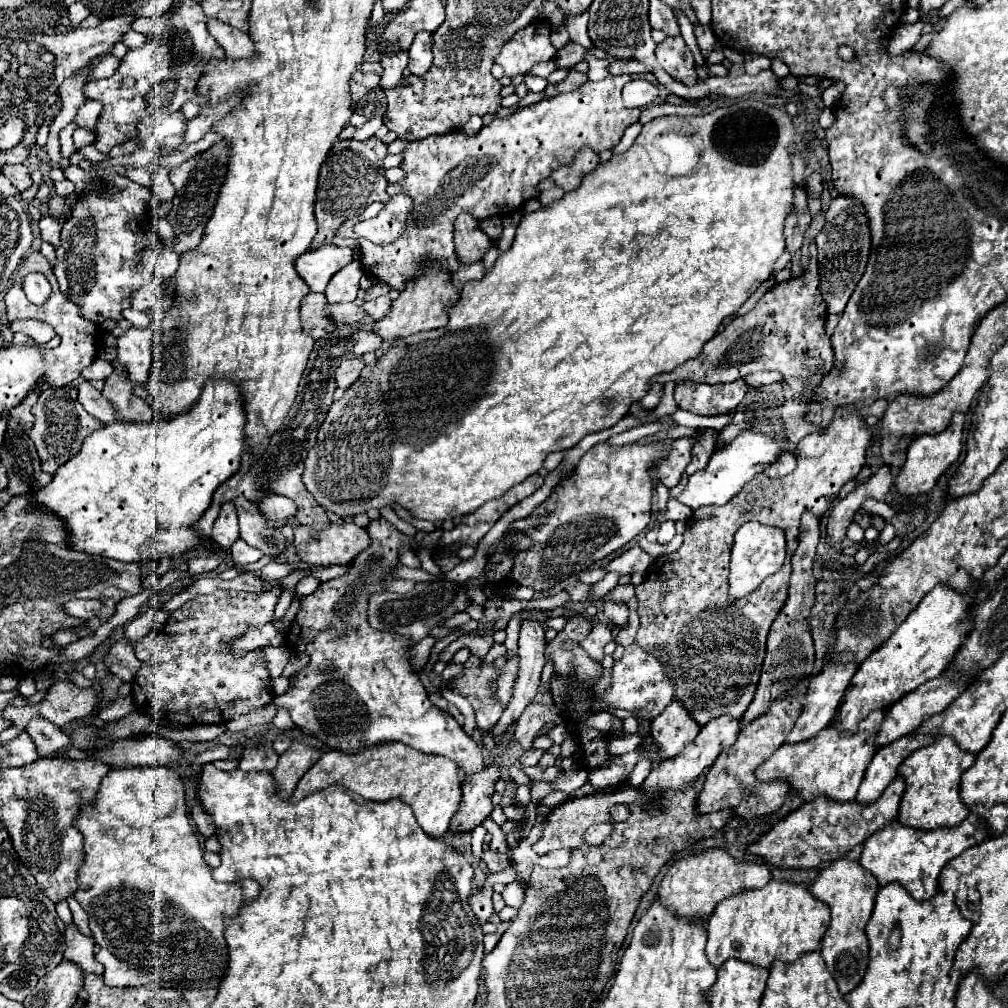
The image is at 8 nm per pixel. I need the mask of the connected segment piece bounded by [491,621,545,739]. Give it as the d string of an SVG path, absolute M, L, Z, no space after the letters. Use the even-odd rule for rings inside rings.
M525 621L521 625L521 635L519 635L519 659L521 659L519 677L513 687L513 699L491 733L493 739L501 739L501 735L505 735L507 729L513 723L517 723L523 709L537 695L541 669L545 663L543 651L545 651L545 625L539 621Z

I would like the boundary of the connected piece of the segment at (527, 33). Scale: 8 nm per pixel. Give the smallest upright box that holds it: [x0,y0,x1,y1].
[495,19,557,75]

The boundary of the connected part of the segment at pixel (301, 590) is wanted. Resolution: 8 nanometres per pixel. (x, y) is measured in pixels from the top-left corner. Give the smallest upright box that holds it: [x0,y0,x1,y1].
[295,575,321,595]

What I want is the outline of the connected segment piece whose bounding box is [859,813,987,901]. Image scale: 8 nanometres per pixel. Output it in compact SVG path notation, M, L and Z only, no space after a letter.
M969 815L961 825L953 829L935 829L935 831L919 831L905 825L887 825L873 833L863 843L863 853L859 865L869 871L879 887L899 881L917 901L925 901L937 893L937 879L941 869L965 849L979 845L987 839L987 825L977 815Z

